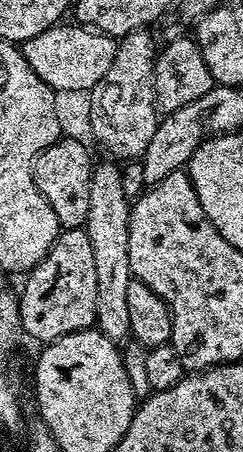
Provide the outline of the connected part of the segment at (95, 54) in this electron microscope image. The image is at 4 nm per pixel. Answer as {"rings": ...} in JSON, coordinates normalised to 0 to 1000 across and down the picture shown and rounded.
{"rings":[[[305,51],[206,55],[132,86],[95,88],[82,106],[111,139],[210,197],[247,206],[366,204],[379,192],[399,195],[453,157],[481,119],[481,97],[481,88],[432,71]]]}

